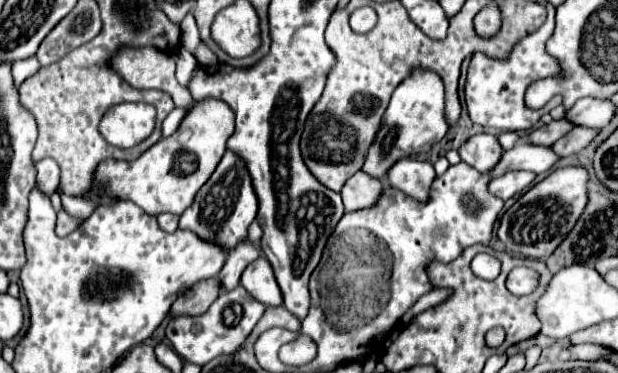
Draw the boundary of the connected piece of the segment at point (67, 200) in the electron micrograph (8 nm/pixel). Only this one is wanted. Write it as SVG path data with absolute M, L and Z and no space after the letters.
M59 193L62 207L69 215L86 220L98 206L93 201L89 201L80 197L67 196Z

